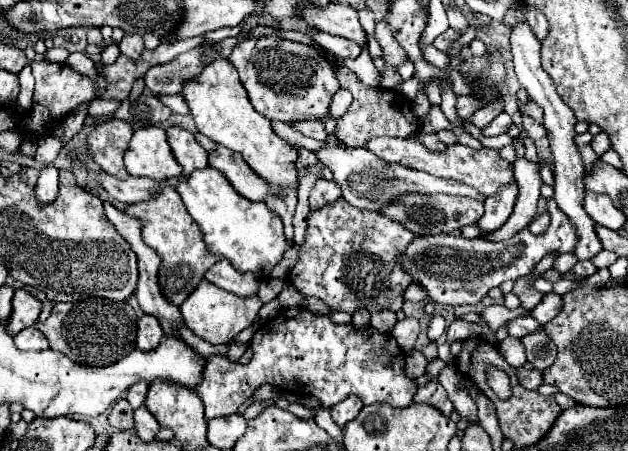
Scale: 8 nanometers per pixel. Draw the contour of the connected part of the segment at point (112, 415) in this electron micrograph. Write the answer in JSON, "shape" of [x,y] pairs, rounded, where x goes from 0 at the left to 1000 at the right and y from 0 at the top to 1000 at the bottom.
{"shape":[[[189,885],[177,911],[174,911],[174,942],[183,947],[186,956],[199,956],[212,947],[212,902],[205,898],[205,889]]]}

